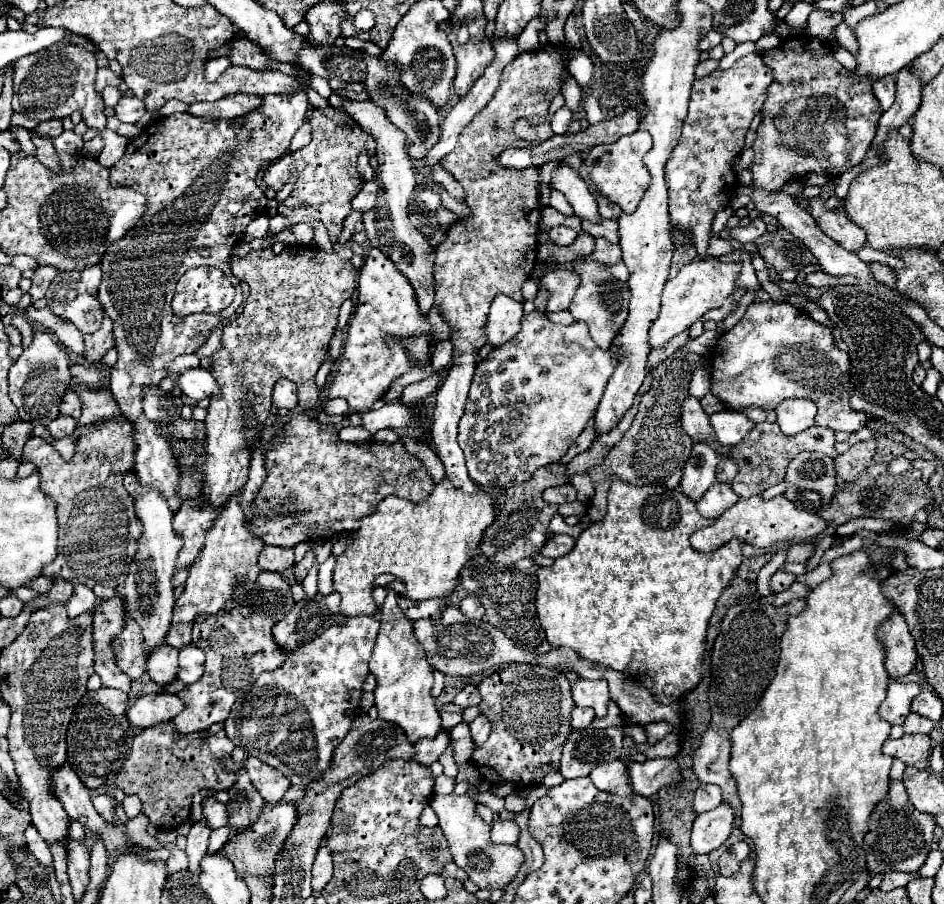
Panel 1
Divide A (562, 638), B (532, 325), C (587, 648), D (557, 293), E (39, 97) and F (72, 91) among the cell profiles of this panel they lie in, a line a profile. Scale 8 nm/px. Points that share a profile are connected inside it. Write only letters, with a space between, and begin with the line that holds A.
A C
B
D
E F

